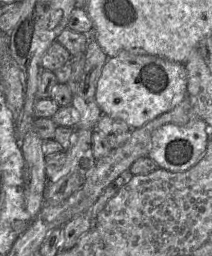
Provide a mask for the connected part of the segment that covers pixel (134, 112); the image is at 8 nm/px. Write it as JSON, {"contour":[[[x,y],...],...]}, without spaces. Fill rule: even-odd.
{"contour":[[[125,50],[107,59],[96,90],[96,102],[102,114],[123,120],[131,129],[140,128],[172,110],[187,96],[184,64],[157,56],[136,55]]]}

